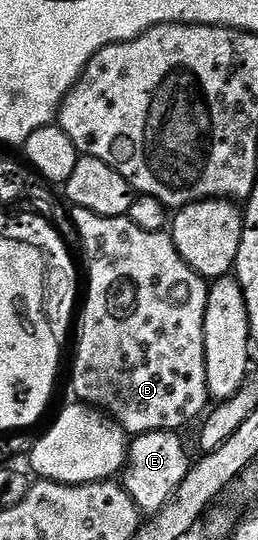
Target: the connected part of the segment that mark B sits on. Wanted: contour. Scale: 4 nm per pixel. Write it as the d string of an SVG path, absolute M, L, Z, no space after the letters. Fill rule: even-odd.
M71 205L69 211L71 212L71 221L73 224L75 224L76 231L79 232L79 241L81 244L83 244L83 261L85 264L87 264L87 298L85 298L84 301L82 298L81 312L77 317L77 329L79 325L79 338L77 338L75 341L75 362L73 362L71 365L72 391L75 392L77 396L79 396L76 398L78 398L80 402L86 403L102 411L104 414L106 414L106 416L110 417L112 421L116 421L116 423L122 427L123 432L128 435L144 433L145 431L157 431L158 429L173 429L176 431L182 430L182 425L189 424L195 416L198 418L200 414L202 414L204 410L208 408L209 405L207 388L205 387L205 343L203 342L203 336L201 335L201 323L205 319L205 299L207 298L208 282L204 280L204 278L198 277L198 275L192 271L189 266L187 266L185 259L181 259L181 255L177 255L177 247L173 247L170 232L145 231L145 227L137 227L137 223L133 223L130 217L126 215L121 217L102 217L101 215L97 215L97 211L85 211L85 207L77 207L76 205Z

